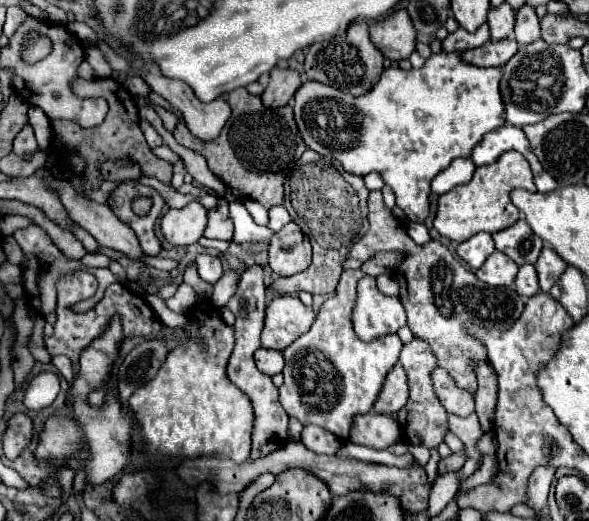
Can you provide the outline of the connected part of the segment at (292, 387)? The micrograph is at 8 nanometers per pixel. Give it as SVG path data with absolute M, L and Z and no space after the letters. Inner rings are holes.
M344 270L335 295L321 306L312 328L294 340L284 354L284 384L280 390L280 404L290 418L302 422L302 426L316 424L340 440L348 440L352 418L372 410L378 390L384 384L386 374L398 362L402 340L398 334L384 336L370 342L362 342L352 328L351 313L357 298L358 280L364 276L360 270Z

